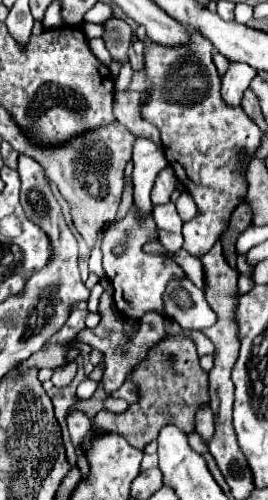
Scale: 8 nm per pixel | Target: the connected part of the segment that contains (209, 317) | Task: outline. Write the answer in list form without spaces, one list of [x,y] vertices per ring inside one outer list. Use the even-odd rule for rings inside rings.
[[[188,279],[174,281],[174,285],[170,285],[170,289],[166,291],[166,311],[184,329],[204,329],[204,327],[212,327],[216,323],[216,313],[210,309],[204,293],[200,289],[194,289],[194,285],[190,285]],[[178,288],[183,288],[189,293],[190,301],[192,301],[190,307],[186,307],[186,309],[178,307],[174,294],[172,294]]]

